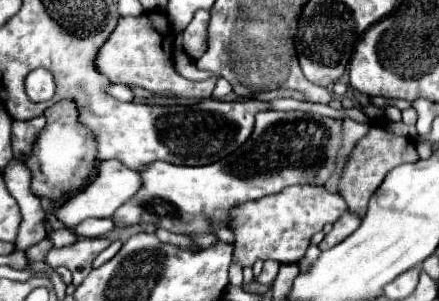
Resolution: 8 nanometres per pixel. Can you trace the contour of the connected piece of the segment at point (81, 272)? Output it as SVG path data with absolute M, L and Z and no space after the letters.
M95 237L95 239L79 239L77 243L69 247L53 247L45 261L55 269L59 265L67 267L73 273L73 285L79 285L91 271L93 259L111 245L111 239L105 237Z

